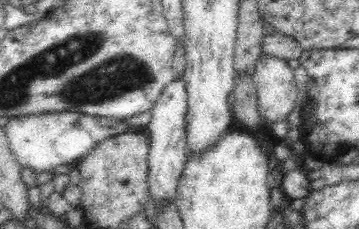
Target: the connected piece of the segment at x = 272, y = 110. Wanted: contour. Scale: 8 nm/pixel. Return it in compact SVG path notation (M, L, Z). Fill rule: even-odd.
M262 53L251 72L257 88L258 109L265 126L284 120L296 104L298 88L287 60Z

